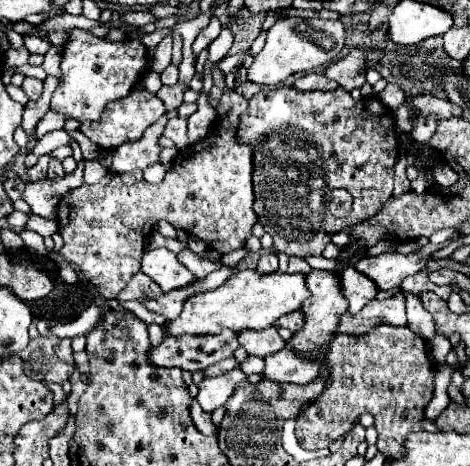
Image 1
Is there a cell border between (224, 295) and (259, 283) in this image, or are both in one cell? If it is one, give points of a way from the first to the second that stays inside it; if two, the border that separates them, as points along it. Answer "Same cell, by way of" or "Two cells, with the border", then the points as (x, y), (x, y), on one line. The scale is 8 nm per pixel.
Same cell, by way of (241, 292)

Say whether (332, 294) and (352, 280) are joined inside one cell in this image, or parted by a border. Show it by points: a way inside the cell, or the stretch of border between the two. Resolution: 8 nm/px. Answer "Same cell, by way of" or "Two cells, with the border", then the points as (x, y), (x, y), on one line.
Two cells, with the border (339, 272), (340, 283), (343, 287), (344, 295), (347, 297), (348, 300), (348, 311)

